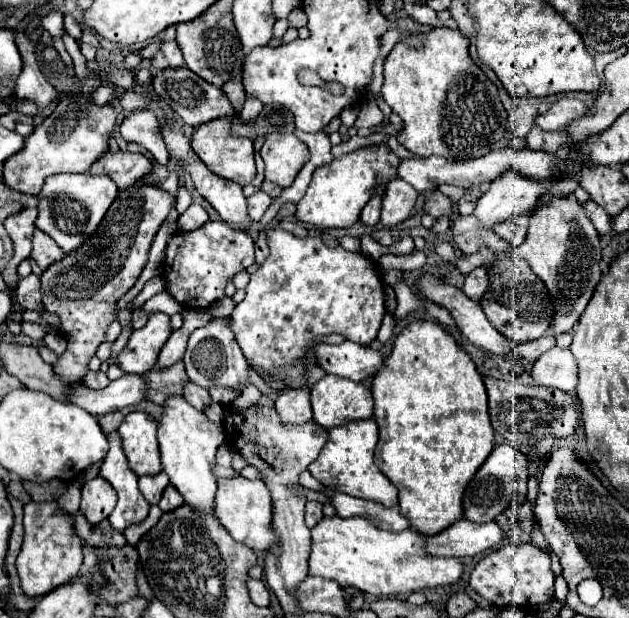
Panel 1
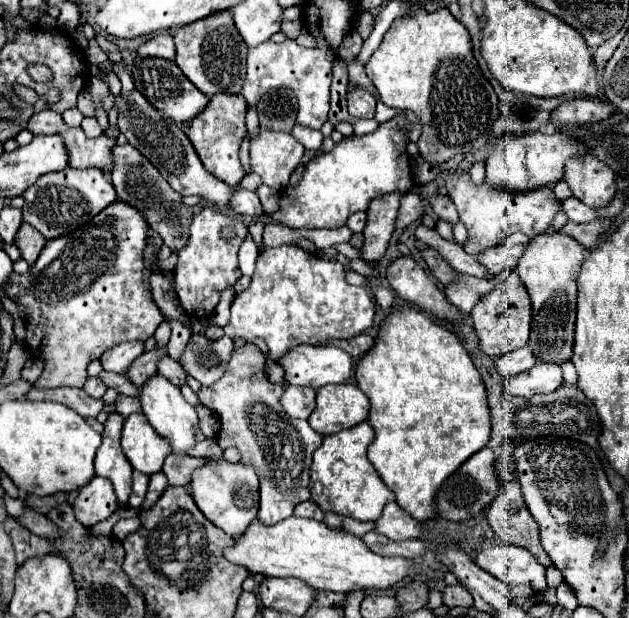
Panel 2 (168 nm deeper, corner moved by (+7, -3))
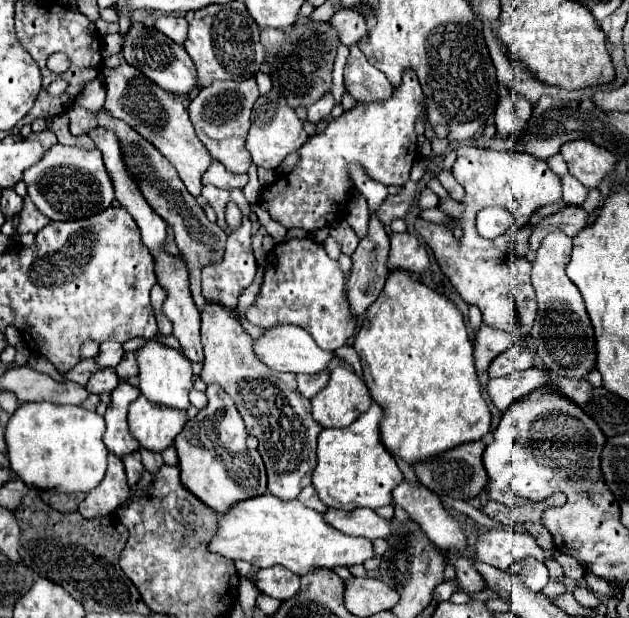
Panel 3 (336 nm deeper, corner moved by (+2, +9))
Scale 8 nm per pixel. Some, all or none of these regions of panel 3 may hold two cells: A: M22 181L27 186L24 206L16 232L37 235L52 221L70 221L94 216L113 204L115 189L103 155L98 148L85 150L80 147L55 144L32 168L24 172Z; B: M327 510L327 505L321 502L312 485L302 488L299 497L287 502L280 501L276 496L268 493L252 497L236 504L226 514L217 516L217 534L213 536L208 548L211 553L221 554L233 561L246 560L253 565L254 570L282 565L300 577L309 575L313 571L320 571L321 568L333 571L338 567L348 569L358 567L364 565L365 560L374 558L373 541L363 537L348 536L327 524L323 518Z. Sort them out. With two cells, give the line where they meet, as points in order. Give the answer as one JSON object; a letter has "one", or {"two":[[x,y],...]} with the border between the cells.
{"A":{"two":[[25,195],[37,208],[51,221]]},"B":{"two":[[296,499],[309,507],[322,515]]}}

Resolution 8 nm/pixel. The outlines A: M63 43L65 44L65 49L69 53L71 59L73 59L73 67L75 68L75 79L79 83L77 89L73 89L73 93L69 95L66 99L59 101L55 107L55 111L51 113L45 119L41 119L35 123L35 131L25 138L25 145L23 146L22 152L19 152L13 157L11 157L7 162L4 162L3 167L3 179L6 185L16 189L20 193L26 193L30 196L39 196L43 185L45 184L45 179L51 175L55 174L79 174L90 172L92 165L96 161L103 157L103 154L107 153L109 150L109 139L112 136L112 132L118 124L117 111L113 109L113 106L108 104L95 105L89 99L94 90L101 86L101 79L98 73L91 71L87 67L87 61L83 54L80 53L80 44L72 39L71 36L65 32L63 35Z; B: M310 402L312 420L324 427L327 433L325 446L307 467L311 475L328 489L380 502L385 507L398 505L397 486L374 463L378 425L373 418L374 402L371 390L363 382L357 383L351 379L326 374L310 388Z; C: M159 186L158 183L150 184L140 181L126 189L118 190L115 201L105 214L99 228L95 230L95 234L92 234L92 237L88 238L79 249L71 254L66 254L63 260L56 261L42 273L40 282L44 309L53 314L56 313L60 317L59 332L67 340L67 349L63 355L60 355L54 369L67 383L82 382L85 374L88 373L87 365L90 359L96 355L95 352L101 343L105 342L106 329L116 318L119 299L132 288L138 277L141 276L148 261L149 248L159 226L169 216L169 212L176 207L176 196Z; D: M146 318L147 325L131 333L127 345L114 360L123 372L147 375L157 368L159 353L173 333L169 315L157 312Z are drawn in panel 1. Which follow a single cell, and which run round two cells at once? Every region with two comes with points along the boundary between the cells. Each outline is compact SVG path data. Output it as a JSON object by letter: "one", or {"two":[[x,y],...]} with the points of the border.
{"A":"one","B":{"two":[[372,417],[351,420],[344,424],[329,427],[326,430]]},"C":"one","D":"one"}

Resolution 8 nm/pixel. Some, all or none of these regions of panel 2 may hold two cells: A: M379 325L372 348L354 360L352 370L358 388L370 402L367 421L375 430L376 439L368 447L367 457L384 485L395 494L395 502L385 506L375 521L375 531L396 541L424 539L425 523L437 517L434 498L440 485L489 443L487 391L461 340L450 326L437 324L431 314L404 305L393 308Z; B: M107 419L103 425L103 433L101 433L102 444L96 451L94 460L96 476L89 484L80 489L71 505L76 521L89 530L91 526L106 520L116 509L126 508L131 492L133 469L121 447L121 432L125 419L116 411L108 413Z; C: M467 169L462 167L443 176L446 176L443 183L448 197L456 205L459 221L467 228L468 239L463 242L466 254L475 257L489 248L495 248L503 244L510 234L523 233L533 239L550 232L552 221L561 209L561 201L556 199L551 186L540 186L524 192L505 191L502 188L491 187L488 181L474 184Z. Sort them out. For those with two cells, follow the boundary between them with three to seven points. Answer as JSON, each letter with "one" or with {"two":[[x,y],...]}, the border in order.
{"A":{"two":[[395,502],[409,514],[424,523]]},"B":{"two":[[96,475],[102,475],[111,481],[112,489],[120,506]]},"C":"one"}

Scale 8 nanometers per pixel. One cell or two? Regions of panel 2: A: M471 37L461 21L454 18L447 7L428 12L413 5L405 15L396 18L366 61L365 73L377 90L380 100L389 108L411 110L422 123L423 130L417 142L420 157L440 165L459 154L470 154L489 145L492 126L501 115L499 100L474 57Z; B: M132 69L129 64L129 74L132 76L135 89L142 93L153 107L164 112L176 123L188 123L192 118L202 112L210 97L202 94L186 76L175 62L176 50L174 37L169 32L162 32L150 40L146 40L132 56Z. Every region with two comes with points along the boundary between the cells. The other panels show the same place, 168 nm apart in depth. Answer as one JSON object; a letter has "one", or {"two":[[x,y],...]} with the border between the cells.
{"A":"one","B":{"two":[[134,55],[158,56],[174,61]]}}

